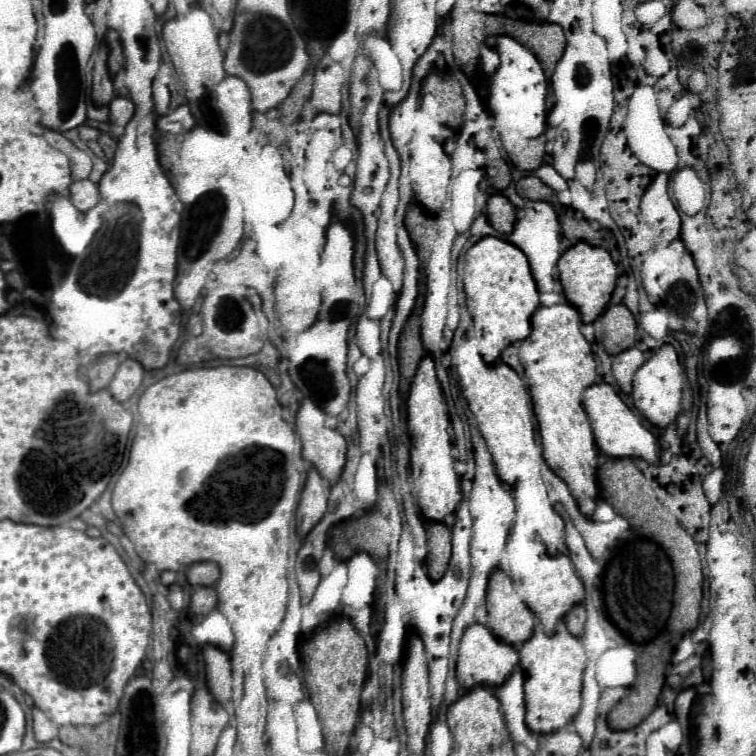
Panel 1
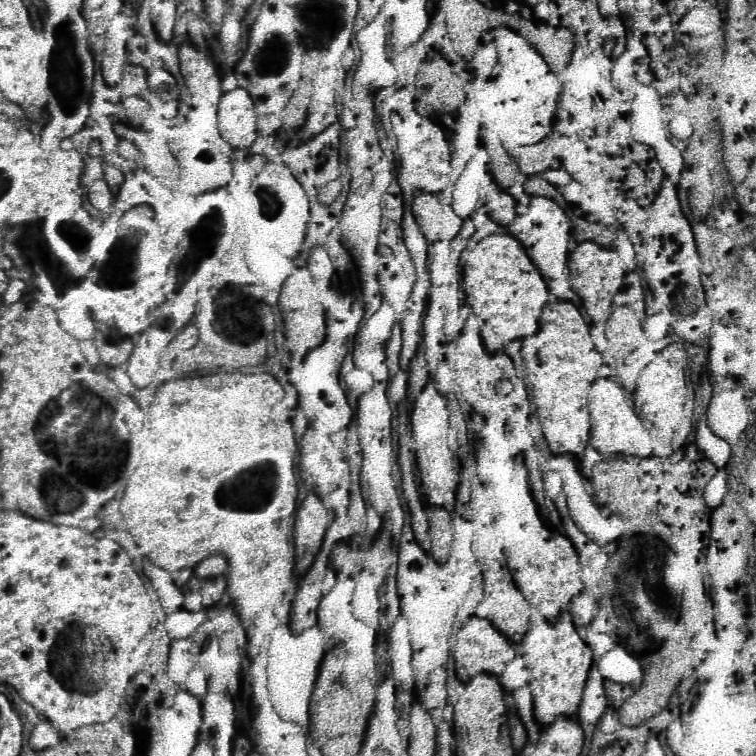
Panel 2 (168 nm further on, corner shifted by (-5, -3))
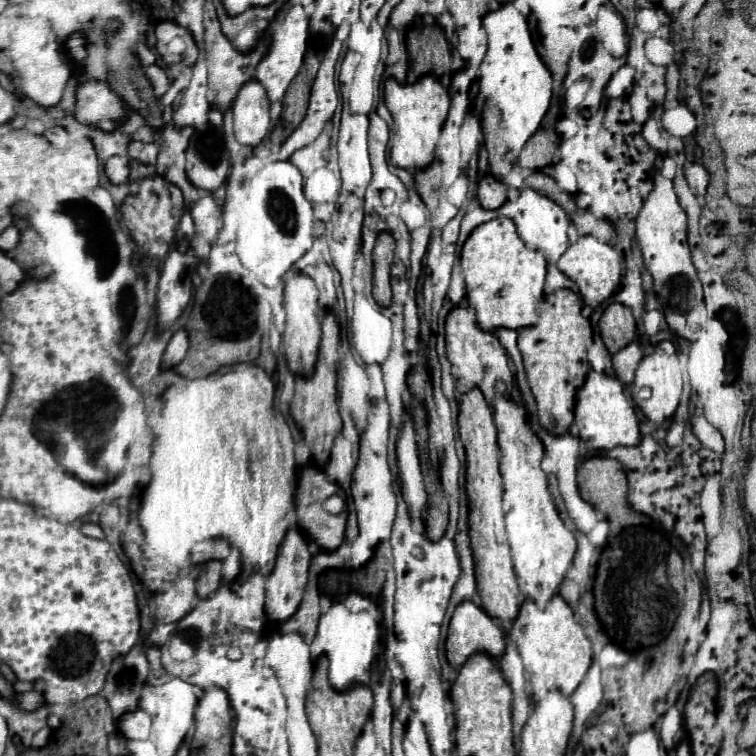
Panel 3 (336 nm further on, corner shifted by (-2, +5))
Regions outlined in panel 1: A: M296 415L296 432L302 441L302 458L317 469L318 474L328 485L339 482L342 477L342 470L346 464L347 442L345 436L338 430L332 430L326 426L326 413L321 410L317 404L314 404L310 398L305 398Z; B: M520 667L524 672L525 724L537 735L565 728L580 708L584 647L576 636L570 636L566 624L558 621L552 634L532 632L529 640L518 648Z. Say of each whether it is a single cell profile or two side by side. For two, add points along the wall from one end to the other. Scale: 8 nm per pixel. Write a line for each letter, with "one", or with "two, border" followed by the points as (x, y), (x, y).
A: one
B: one

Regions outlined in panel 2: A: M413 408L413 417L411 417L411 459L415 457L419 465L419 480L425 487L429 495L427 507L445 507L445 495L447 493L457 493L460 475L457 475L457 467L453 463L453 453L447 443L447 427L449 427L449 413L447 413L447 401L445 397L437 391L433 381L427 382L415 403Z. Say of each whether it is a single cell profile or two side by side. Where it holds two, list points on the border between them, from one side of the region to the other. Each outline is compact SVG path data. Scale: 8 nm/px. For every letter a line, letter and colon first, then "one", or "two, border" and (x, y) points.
A: one

